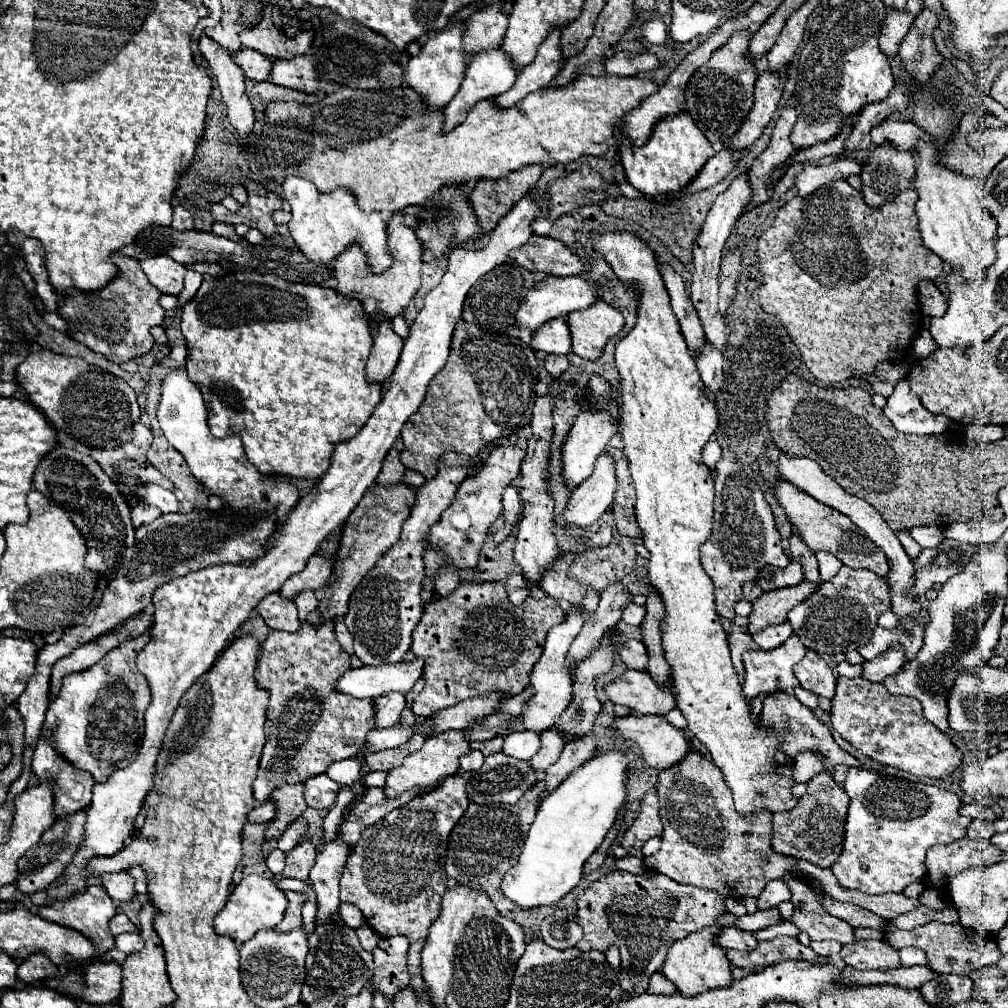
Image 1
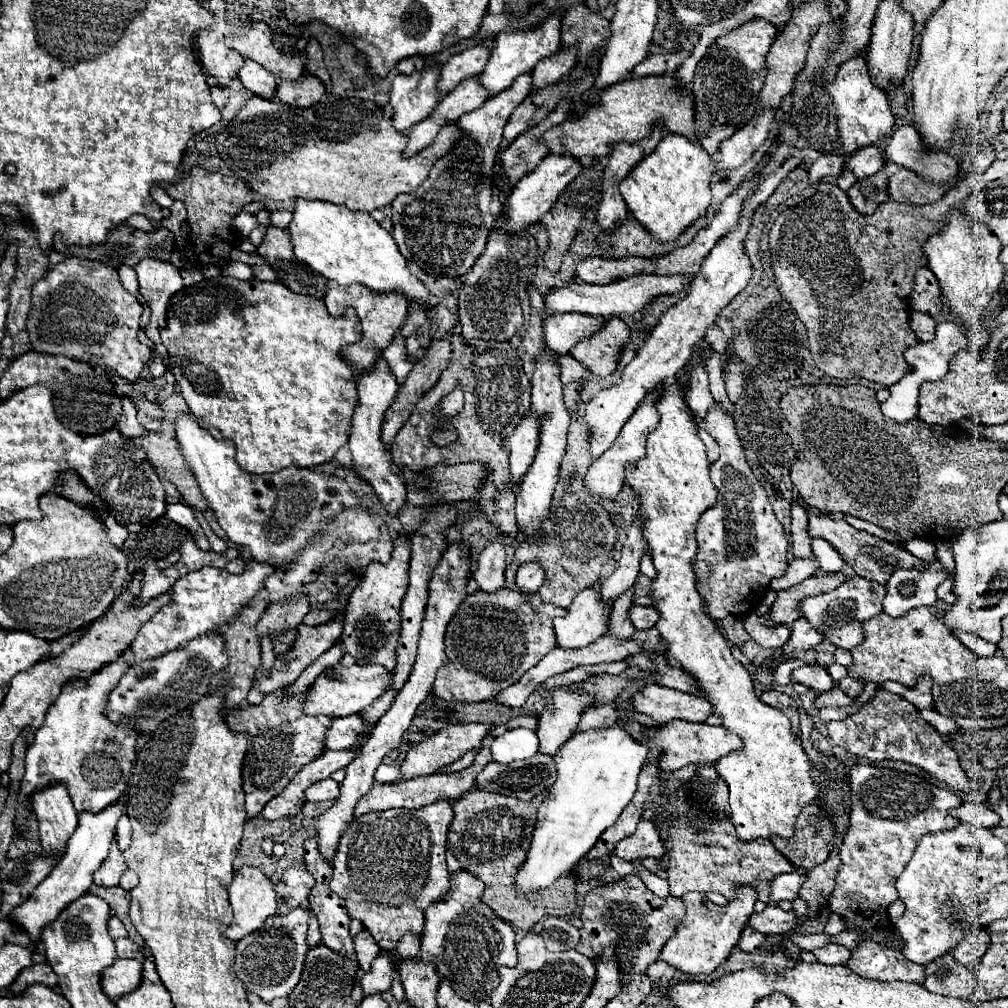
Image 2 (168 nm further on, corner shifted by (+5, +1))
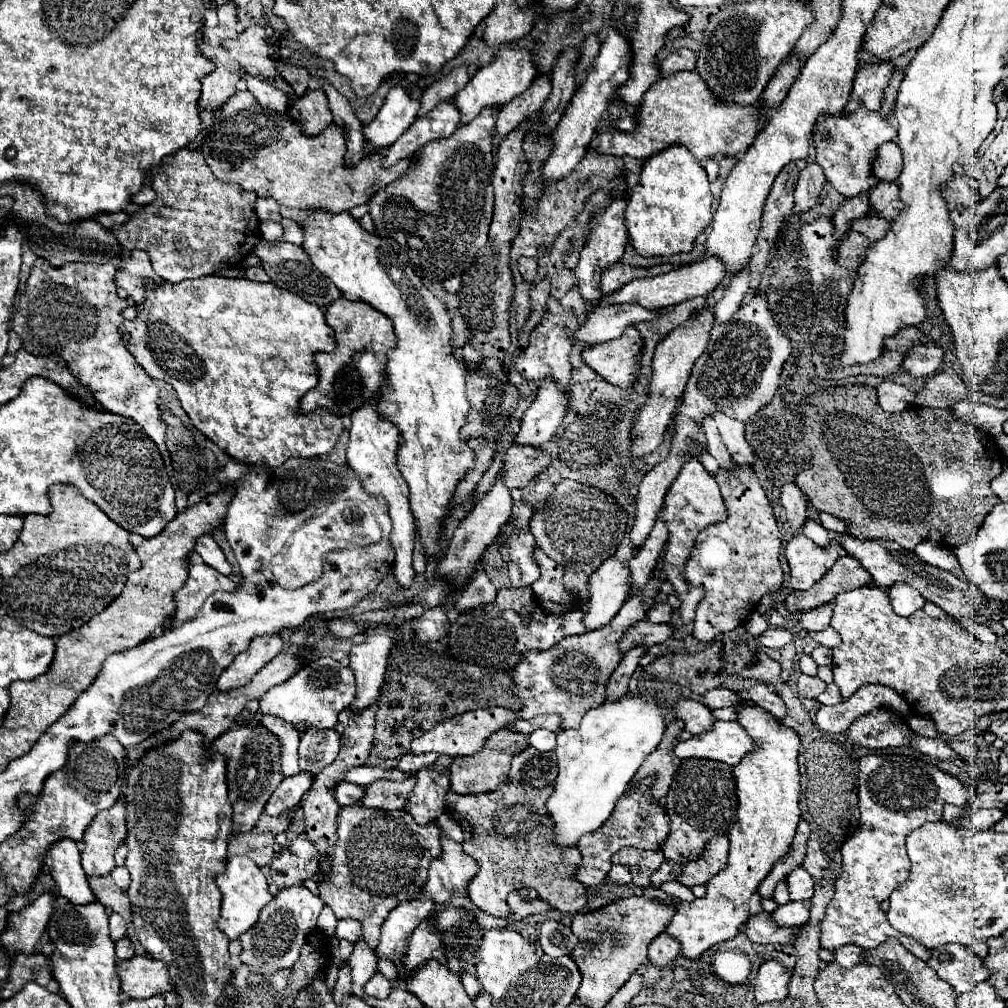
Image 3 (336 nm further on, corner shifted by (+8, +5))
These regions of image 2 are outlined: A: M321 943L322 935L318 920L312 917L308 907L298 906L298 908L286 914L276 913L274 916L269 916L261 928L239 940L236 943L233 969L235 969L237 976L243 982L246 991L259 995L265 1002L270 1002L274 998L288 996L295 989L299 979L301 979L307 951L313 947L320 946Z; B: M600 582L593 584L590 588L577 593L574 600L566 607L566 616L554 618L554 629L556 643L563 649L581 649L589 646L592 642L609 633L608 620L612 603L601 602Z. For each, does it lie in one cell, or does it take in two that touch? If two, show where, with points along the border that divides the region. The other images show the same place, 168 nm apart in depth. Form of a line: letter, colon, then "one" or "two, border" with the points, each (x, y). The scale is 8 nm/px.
A: two, border (311, 916), (305, 937), (305, 941), (310, 948)
B: one

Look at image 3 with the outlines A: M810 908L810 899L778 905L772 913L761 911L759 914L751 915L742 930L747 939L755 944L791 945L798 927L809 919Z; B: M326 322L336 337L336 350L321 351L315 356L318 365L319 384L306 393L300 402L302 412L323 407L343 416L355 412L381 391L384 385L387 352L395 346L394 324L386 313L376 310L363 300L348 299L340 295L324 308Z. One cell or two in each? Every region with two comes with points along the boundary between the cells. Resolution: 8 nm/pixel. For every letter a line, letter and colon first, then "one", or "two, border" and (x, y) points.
A: two, border (771, 913), (770, 918), (781, 927), (797, 927)
B: one

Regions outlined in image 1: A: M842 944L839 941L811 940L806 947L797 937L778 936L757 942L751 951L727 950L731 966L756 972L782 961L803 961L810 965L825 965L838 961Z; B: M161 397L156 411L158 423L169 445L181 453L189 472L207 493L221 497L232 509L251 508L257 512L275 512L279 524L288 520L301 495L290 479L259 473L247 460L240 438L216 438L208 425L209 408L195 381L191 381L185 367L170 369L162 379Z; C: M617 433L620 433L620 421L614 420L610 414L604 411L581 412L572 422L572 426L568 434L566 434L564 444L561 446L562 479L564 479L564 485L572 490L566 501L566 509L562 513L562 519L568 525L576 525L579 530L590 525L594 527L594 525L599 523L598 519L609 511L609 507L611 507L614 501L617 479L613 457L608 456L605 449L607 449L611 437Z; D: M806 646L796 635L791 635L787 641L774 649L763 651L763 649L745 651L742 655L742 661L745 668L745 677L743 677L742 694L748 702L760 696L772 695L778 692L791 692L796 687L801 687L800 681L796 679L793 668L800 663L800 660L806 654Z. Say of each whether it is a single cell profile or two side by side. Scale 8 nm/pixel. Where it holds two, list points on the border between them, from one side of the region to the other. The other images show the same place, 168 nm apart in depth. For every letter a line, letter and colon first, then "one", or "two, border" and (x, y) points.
A: two, border (809, 946), (814, 952), (824, 956), (829, 961)
B: one
C: two, border (605, 450), (596, 458), (592, 471), (573, 490)
D: one

